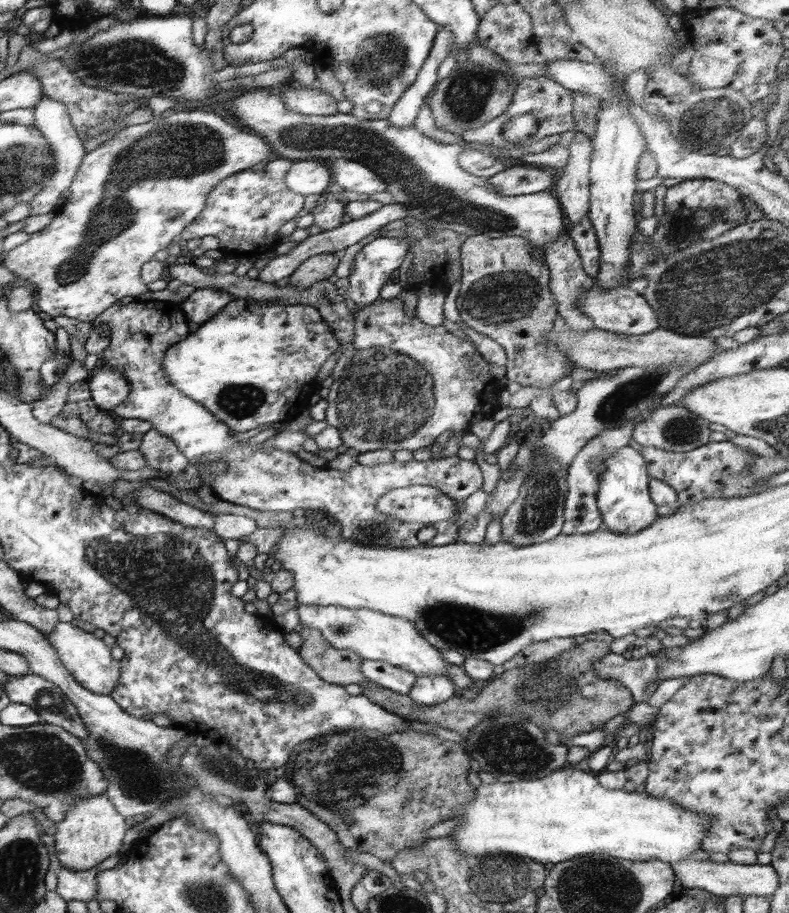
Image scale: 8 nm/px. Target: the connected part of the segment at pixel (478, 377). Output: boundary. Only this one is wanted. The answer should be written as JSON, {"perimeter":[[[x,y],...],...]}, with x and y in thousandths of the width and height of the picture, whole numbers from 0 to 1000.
{"perimeter":[[[502,325],[497,329],[484,329],[482,326],[474,329],[456,341],[450,343],[450,369],[445,377],[440,377],[433,382],[433,388],[423,401],[421,415],[423,418],[418,424],[418,429],[414,435],[417,447],[413,450],[413,462],[418,467],[426,468],[432,475],[435,487],[440,491],[449,491],[454,496],[469,495],[469,493],[530,493],[539,488],[548,487],[555,476],[565,471],[570,471],[572,475],[577,473],[587,473],[588,475],[596,472],[596,468],[608,460],[624,458],[624,453],[634,447],[631,440],[632,418],[621,411],[624,400],[613,394],[613,391],[603,383],[603,380],[588,370],[568,363],[563,356],[545,357],[535,353],[527,346],[527,343],[517,343],[512,338],[510,327]]]}

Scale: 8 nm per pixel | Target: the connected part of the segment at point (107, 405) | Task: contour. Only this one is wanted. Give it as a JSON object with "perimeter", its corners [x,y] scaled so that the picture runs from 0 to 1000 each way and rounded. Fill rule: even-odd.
{"perimeter":[[[124,399],[114,405],[109,416],[119,442],[138,451],[155,442],[165,432],[162,416],[147,405],[148,403]]]}

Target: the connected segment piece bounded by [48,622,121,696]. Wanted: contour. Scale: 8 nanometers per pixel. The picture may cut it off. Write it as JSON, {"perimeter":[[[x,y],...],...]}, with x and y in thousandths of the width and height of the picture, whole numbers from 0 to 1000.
{"perimeter":[[[74,681],[61,696],[63,706],[72,712],[72,719],[77,722],[87,736],[114,758],[137,762],[152,751],[153,747],[153,726],[144,723],[139,716],[139,708],[134,708],[127,699],[91,686],[90,681]]]}

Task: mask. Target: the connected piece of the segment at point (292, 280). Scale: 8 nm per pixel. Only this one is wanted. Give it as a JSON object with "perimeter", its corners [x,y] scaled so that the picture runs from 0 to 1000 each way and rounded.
{"perimeter":[[[425,276],[394,280],[366,302],[364,311],[371,311],[378,315],[390,315],[399,309],[421,302],[428,288],[430,283]]]}

